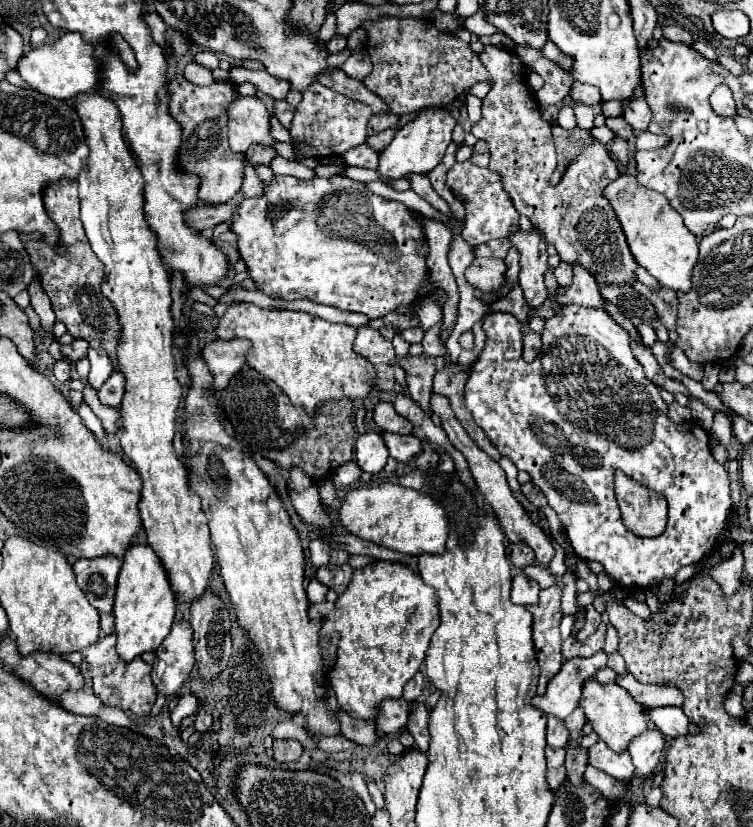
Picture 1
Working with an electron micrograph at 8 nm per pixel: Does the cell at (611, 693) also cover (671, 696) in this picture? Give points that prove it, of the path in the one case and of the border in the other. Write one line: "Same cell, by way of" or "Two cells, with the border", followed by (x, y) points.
Two cells, with the border (616, 682), (618, 685), (620, 685), (620, 687), (623, 687), (626, 691), (628, 691), (628, 693), (638, 703), (642, 704)

